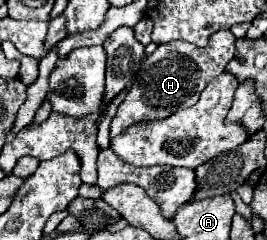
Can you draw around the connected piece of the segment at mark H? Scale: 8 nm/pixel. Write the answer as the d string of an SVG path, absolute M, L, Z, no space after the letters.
M230 30L214 32L204 48L198 48L188 42L168 42L158 46L150 56L146 56L140 64L136 80L128 90L126 98L116 110L116 116L110 124L110 136L118 136L128 126L142 120L160 120L176 110L188 108L196 104L202 88L214 80L218 74L226 70L226 64L234 58L234 34Z

